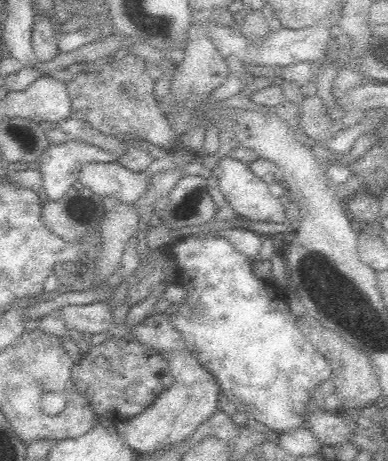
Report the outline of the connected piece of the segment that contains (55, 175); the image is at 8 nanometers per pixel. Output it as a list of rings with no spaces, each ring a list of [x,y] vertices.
[[[65,140],[61,144],[51,144],[41,155],[41,161],[35,168],[42,176],[42,190],[45,201],[59,201],[76,181],[78,181],[80,168],[85,163],[120,163],[119,158],[113,158],[110,151],[105,151],[95,145],[81,143],[78,141]]]

